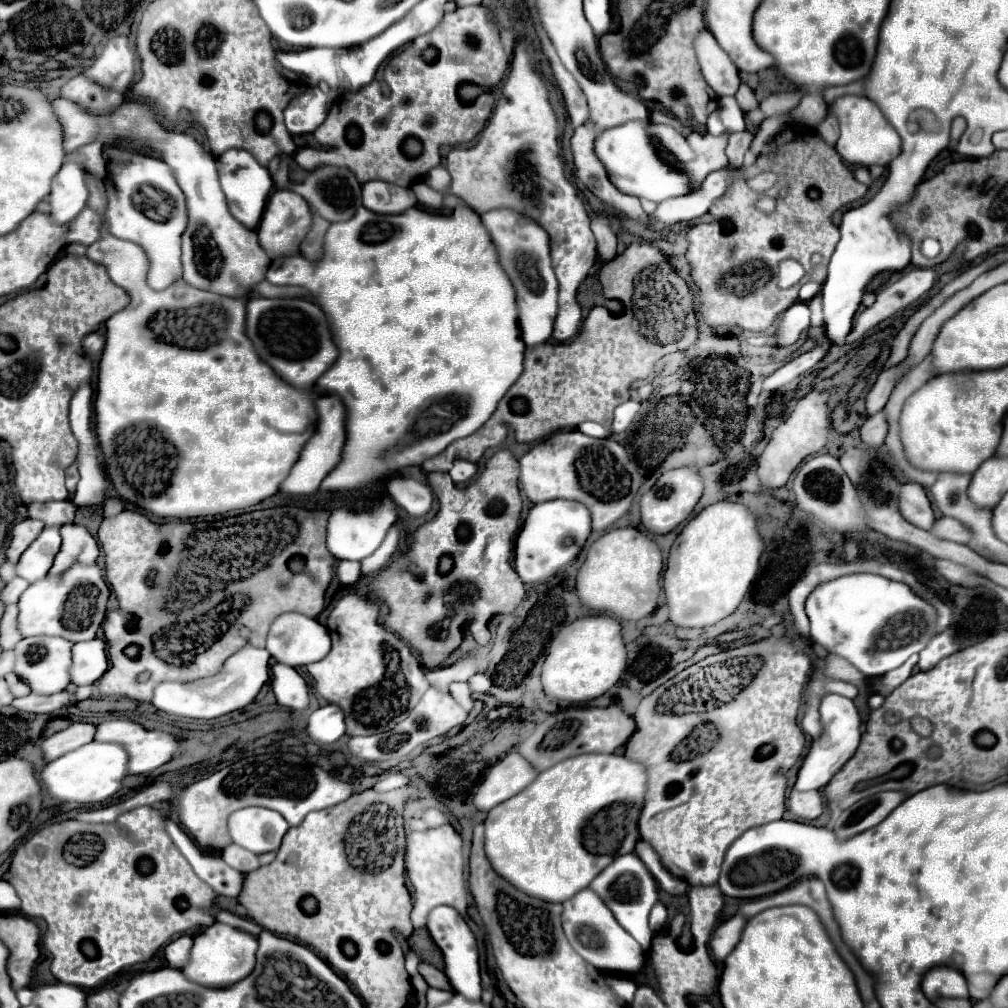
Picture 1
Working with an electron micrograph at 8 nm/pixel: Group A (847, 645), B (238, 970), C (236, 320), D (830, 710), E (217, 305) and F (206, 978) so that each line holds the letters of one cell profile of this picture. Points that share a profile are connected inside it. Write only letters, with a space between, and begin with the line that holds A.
A
B F
C E
D

